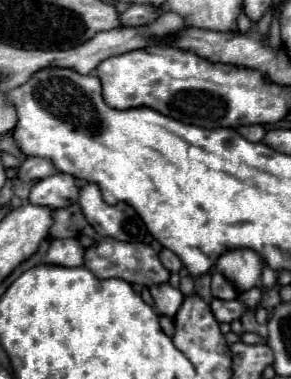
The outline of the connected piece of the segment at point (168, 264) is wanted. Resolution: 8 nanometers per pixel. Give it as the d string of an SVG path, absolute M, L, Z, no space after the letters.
M163 248L163 250L159 252L159 260L163 262L163 266L165 266L169 272L179 272L179 270L181 270L181 260L179 260L171 250L167 250L167 248Z

